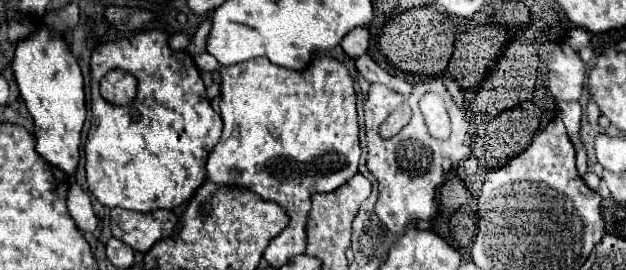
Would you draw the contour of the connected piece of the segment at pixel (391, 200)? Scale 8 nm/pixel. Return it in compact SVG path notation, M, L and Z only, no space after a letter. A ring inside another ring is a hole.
M440 79L418 83L414 93L406 99L406 103L412 109L410 123L390 139L380 137L380 125L386 121L386 117L400 105L400 95L390 91L384 85L370 85L368 97L364 101L364 117L366 117L366 141L368 141L368 159L366 165L370 173L378 179L378 201L376 201L376 213L380 221L392 231L400 233L410 221L434 219L438 214L436 204L436 189L442 185L444 173L442 173L442 141L434 139L426 123L422 119L422 113L418 109L418 101L424 93L438 93L446 101L446 109L452 115L452 119L460 119L460 109L454 105L452 97L448 95L448 89Z

